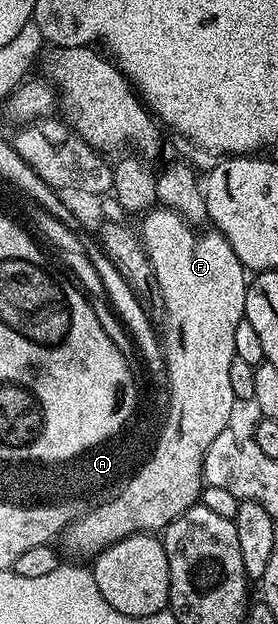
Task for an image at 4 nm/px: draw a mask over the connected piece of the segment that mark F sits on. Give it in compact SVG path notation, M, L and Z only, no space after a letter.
M157 206L155 209L149 210L147 214L143 216L144 219L144 233L142 232L142 242L145 253L148 255L149 263L152 266L152 275L157 279L157 288L160 291L160 296L163 299L162 306L162 314L164 313L164 331L162 327L162 350L164 353L164 367L166 368L166 372L168 371L168 383L166 382L166 391L167 391L167 400L168 400L168 416L165 418L167 422L167 430L164 431L164 438L160 440L160 448L159 451L156 452L156 459L152 459L152 463L148 464L148 467L144 468L144 473L140 475L139 479L136 479L134 483L132 483L131 487L128 487L127 491L124 492L124 495L119 496L118 500L113 500L109 498L105 501L101 507L96 507L93 511L88 511L84 516L73 518L72 522L68 524L66 528L66 538L68 537L68 547L73 551L76 555L89 555L89 557L95 557L100 554L101 551L106 550L110 545L114 545L118 541L125 539L126 537L130 537L131 535L135 535L137 533L160 533L163 532L165 527L168 527L172 522L175 521L178 517L182 517L182 513L186 513L186 509L190 509L191 507L197 506L200 492L204 490L206 484L204 482L204 458L206 457L206 449L210 449L210 445L214 441L214 437L218 437L218 433L222 433L223 431L229 430L230 424L228 423L232 419L232 406L238 403L236 398L236 394L234 393L234 388L230 386L230 361L236 358L236 350L234 349L234 329L238 329L238 321L242 321L244 317L244 306L246 305L246 293L248 292L248 284L249 280L247 278L244 279L244 275L246 276L246 268L244 264L238 261L238 253L234 253L234 249L230 245L230 241L226 241L226 237L220 231L215 229L207 229L208 231L200 231L204 229L197 229L193 224L188 223L186 220L181 217L176 211L171 211L168 207Z

